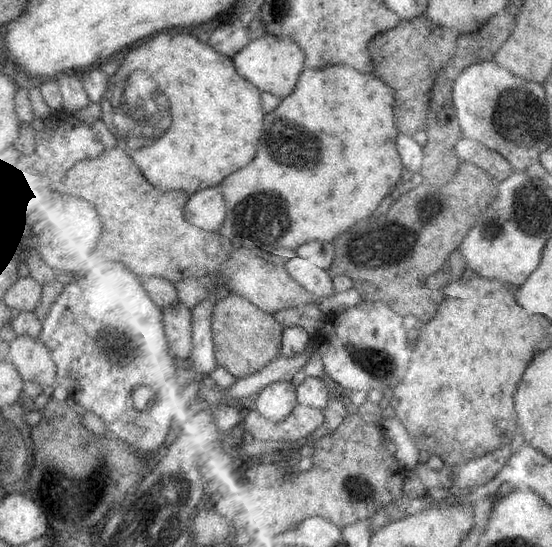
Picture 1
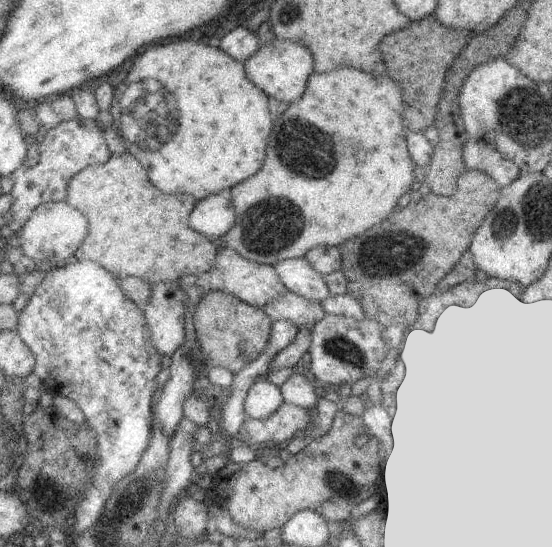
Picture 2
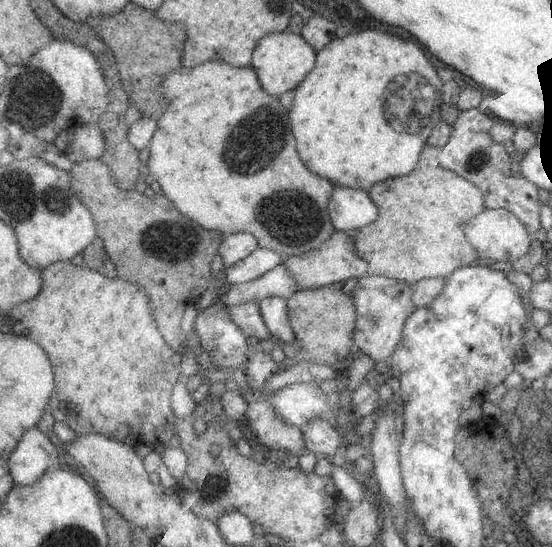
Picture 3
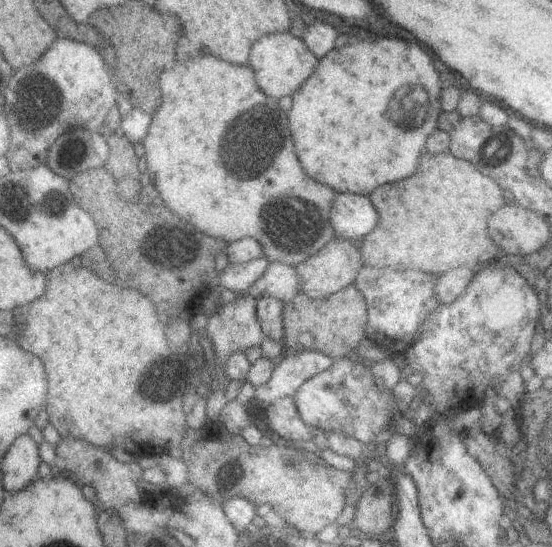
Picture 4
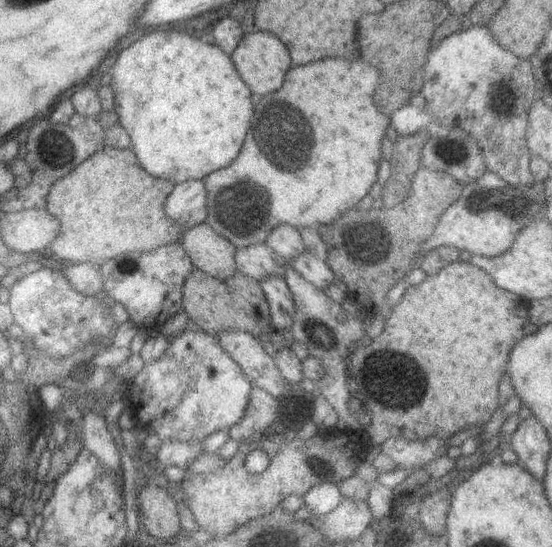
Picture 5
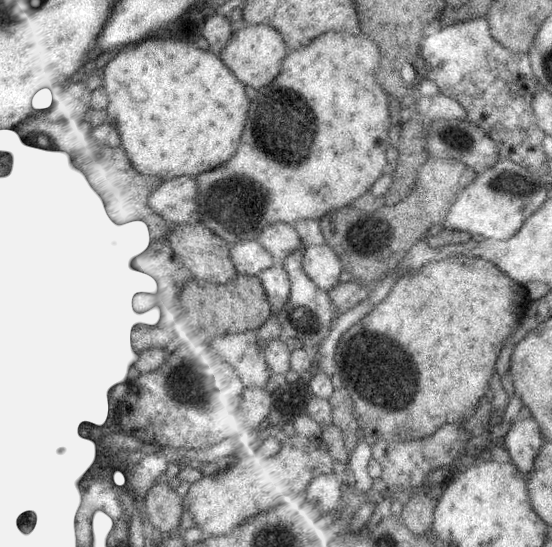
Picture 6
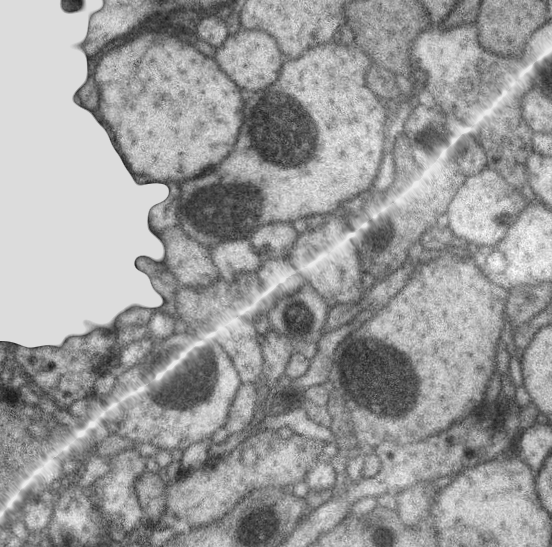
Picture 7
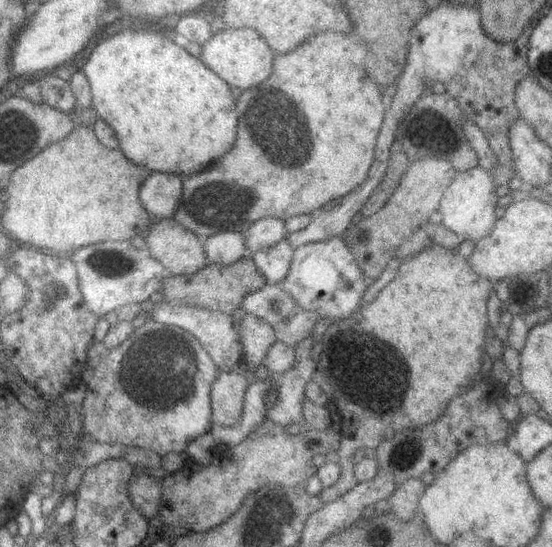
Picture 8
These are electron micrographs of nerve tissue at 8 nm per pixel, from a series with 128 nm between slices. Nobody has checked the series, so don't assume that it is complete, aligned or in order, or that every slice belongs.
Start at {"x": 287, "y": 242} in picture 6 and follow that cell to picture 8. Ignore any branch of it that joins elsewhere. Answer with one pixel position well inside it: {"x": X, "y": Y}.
{"x": 264, "y": 235}

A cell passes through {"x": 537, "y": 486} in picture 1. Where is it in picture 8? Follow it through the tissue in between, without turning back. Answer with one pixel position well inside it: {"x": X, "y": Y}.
{"x": 534, "y": 433}

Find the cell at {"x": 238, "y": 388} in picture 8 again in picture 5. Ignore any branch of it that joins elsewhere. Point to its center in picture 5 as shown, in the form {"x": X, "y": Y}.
{"x": 262, "y": 411}

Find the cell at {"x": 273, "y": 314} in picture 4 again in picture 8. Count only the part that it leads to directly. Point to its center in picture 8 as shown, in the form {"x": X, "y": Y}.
{"x": 275, "y": 263}

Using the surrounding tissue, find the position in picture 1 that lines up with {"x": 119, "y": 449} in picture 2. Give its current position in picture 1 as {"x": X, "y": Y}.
{"x": 132, "y": 457}

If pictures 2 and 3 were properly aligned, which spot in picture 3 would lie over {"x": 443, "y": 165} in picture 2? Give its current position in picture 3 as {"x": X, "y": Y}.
{"x": 114, "y": 157}

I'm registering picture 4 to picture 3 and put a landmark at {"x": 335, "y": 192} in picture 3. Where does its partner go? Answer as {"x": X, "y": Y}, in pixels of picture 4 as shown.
{"x": 329, "y": 199}

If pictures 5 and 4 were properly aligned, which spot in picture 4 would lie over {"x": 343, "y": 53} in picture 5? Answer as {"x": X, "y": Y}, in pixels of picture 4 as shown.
{"x": 200, "y": 44}

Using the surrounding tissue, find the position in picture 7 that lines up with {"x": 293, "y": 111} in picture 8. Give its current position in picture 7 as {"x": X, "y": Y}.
{"x": 294, "y": 109}

